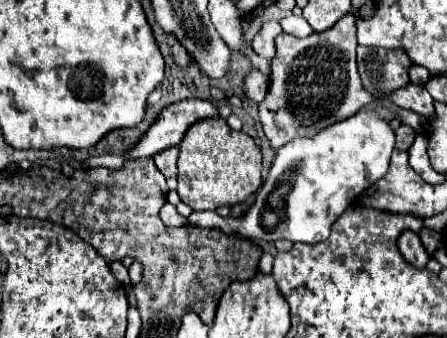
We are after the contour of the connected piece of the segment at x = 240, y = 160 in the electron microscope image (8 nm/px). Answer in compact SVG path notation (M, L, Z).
M224 119L194 123L178 147L178 195L192 211L214 211L220 205L242 203L256 193L262 183L260 147L244 131L230 129Z

